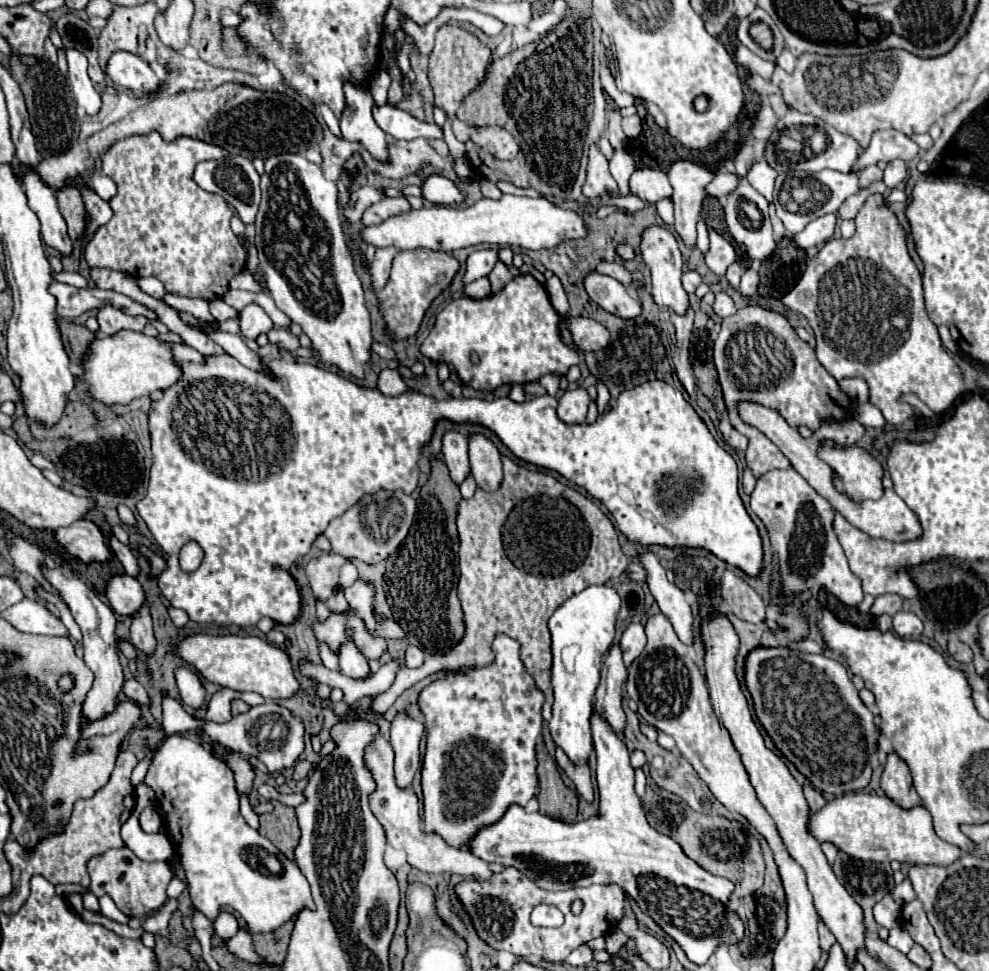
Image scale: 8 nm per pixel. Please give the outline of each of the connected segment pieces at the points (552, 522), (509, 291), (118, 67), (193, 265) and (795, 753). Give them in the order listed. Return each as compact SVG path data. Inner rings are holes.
M503 457L503 471L505 479L501 487L493 493L487 493L483 489L477 489L475 495L469 501L461 501L459 515L457 515L457 527L459 527L459 601L463 605L465 613L465 637L459 645L455 645L447 655L431 655L425 659L425 665L419 669L407 669L403 667L397 673L395 683L389 691L377 695L369 705L369 715L385 713L395 699L415 685L421 679L433 677L433 675L445 675L445 673L457 673L457 669L475 669L485 667L493 663L493 649L491 643L495 635L505 633L511 639L519 641L521 645L521 661L527 669L527 673L535 679L537 689L545 695L545 705L541 709L541 715L545 721L551 719L551 705L553 705L553 691L551 691L551 635L547 629L547 621L553 615L553 611L571 595L581 593L589 585L605 585L609 579L619 577L627 569L627 555L621 551L617 531L609 517L585 495L579 491L559 483L555 477L529 471L517 463L513 463L509 457Z
M517 275L509 281L499 293L493 293L485 299L471 299L467 295L453 299L443 311L437 313L437 321L421 343L421 353L431 361L451 363L463 385L469 385L479 391L495 391L501 385L525 385L539 381L543 375L565 375L571 365L579 365L585 353L603 349L609 343L609 331L587 317L569 317L559 315L549 299L545 287L533 275ZM561 329L571 333L571 345L563 341Z
M117 51L111 55L107 73L117 85L131 89L137 95L157 93L165 85L159 79L159 75L151 69L149 63L145 63L141 57L125 53L125 51Z
M149 133L149 135L141 135L141 137L127 137L119 143L115 143L101 159L101 173L109 175L117 187L119 187L119 193L111 199L111 207L113 207L113 219L99 227L93 235L93 239L87 243L85 247L85 259L89 263L89 267L107 267L107 269L115 269L115 271L123 271L123 273L129 273L133 277L157 277L165 289L173 295L181 295L181 297L201 297L201 299L207 299L207 301L213 301L213 299L219 299L223 297L223 293L229 289L229 279L233 275L237 275L241 269L245 269L245 261L247 261L247 251L245 247L237 241L237 235L231 231L229 227L229 219L233 217L233 211L229 209L227 201L221 197L221 195L211 195L207 191L203 191L195 181L193 181L193 173L195 173L195 165L201 163L201 161L209 161L209 159L225 159L227 157L227 151L217 147L217 145L211 145L211 143L205 143L205 141L199 141L199 139L191 139L191 137L179 137L171 143L165 143L161 139L159 133Z
M759 647L747 655L745 661L745 683L753 695L755 713L777 749L791 761L795 767L809 777L815 789L823 793L843 795L851 791L865 789L871 781L871 763L869 753L877 747L877 729L873 723L871 711L863 705L853 687L847 669L827 657L827 655L811 655L797 649L765 649Z

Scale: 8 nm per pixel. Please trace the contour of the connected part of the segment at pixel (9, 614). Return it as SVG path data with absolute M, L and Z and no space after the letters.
M23 599L17 605L5 609L1 613L1 619L5 619L17 631L23 631L23 633L69 637L69 631L61 623L61 619L55 613L51 613L43 603L33 599Z

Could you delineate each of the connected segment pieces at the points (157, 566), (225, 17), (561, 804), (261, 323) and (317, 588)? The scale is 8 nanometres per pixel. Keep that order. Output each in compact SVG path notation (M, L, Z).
M141 547L141 553L151 561L151 571L153 571L153 577L157 577L163 569L165 569L165 559L163 557L159 557L159 555L155 555L153 551L149 551L147 547Z
M230 8L221 10L220 19L224 27L236 27L242 21L241 16Z
M545 743L537 745L537 775L539 775L539 811L561 821L575 821L577 815L577 795L567 789L557 773L555 759L549 757Z
M251 303L251 305L247 305L241 311L239 327L241 327L241 337L243 339L255 341L261 333L267 333L273 327L273 323L271 323L271 319L267 317L267 313L259 305Z
M335 553L321 555L319 559L311 559L307 563L305 571L317 599L325 601L339 589L339 569L343 567L343 563L345 559Z

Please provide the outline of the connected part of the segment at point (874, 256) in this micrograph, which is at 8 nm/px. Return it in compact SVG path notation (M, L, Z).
M873 193L867 197L863 209L855 217L855 235L851 239L827 241L823 245L825 249L819 251L819 261L817 255L807 261L807 269L801 281L783 297L783 303L809 321L815 333L815 355L819 363L835 379L863 379L869 387L869 401L877 409L881 409L891 425L901 427L905 419L915 415L915 407L903 403L901 395L913 393L931 411L941 413L949 409L953 401L965 391L965 383L959 365L941 343L937 325L925 313L923 285L917 265L913 263L907 249L907 235L897 221L897 215L887 205L883 205L883 199L885 197L881 193Z

